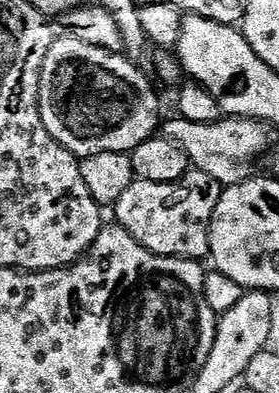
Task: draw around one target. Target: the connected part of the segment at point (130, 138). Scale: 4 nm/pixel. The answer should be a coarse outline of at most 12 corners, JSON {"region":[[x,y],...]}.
{"region":[[55,37],[39,118],[80,159],[131,154],[159,97],[122,52]]}

